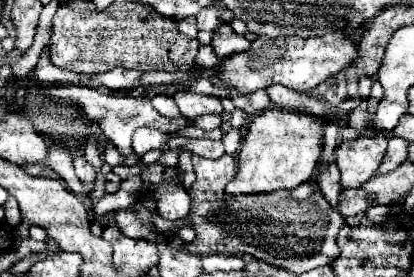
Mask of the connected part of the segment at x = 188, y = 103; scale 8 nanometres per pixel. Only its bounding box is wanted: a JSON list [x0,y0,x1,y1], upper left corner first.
[172,92,222,118]

